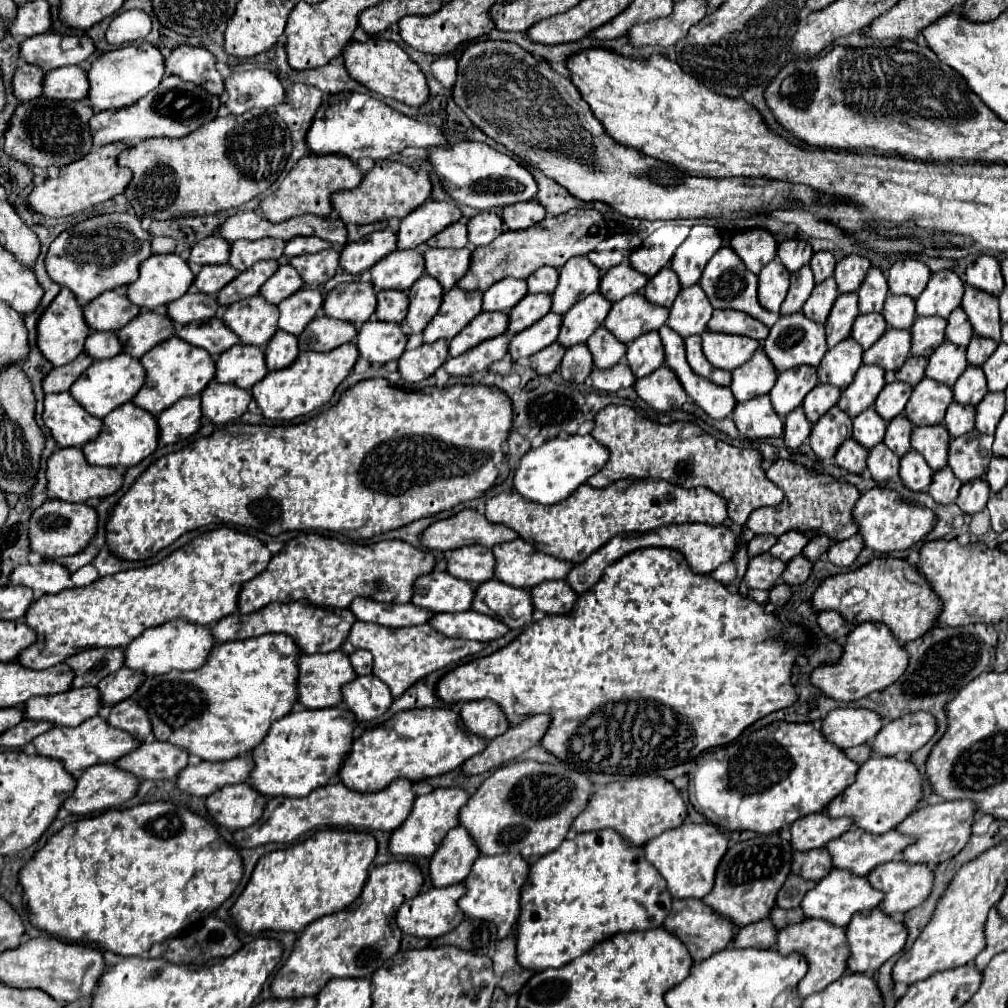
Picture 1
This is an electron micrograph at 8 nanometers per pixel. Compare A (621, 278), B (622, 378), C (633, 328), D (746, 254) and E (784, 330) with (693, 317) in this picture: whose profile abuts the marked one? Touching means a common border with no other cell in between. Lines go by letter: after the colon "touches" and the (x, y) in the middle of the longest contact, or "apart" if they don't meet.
A: apart
B: apart
C: touches (667, 316)
D: apart
E: apart

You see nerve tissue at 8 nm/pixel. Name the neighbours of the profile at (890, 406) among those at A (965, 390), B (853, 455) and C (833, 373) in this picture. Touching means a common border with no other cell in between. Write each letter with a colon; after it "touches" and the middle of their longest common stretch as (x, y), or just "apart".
A: apart
B: apart
C: apart

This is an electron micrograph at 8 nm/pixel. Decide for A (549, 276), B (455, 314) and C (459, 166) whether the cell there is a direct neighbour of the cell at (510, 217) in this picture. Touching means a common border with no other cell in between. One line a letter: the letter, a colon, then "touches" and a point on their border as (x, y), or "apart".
A: apart
B: apart
C: touches (517, 201)

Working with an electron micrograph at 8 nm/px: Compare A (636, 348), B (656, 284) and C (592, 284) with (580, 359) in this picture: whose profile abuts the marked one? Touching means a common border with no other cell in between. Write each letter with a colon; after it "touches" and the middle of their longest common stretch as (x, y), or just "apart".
A: apart
B: apart
C: apart

